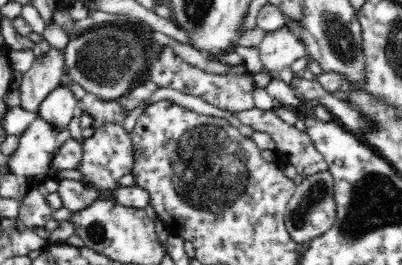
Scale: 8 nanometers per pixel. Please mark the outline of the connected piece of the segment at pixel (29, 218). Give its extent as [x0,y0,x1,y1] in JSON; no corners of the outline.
[18,187,53,229]

